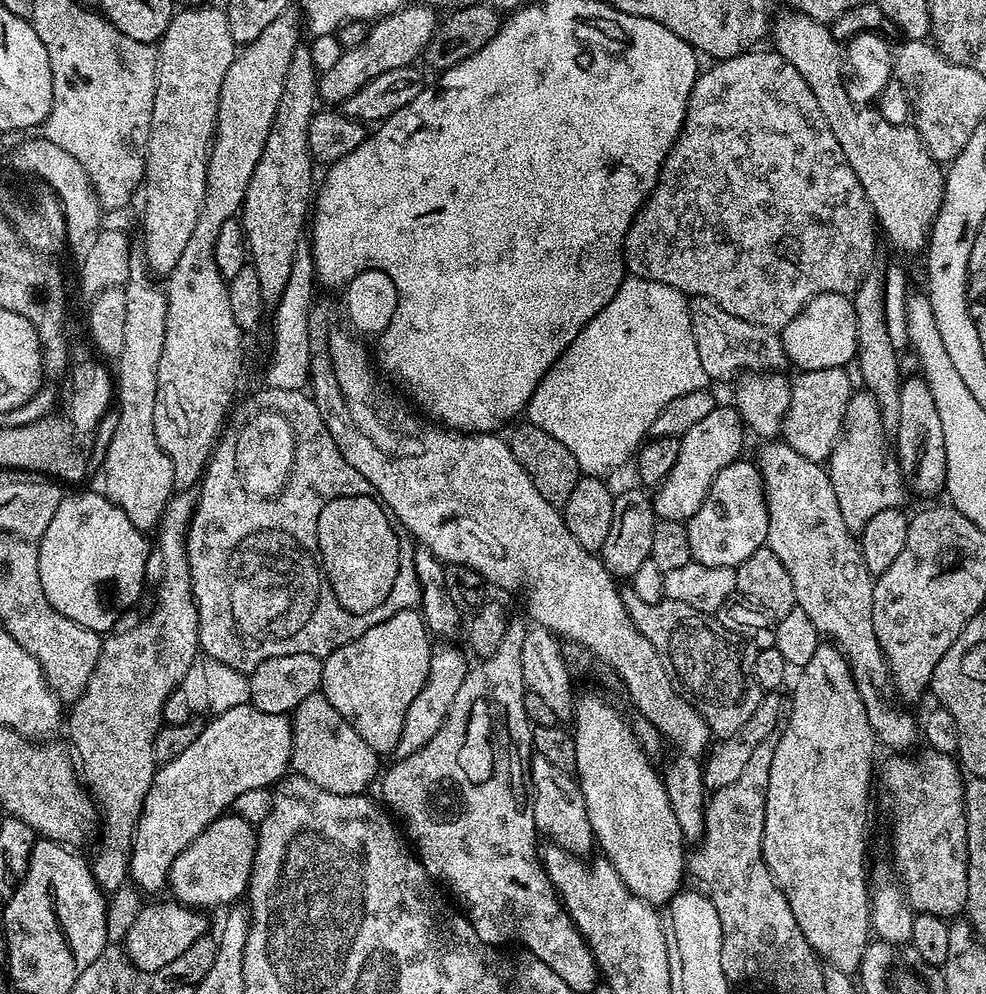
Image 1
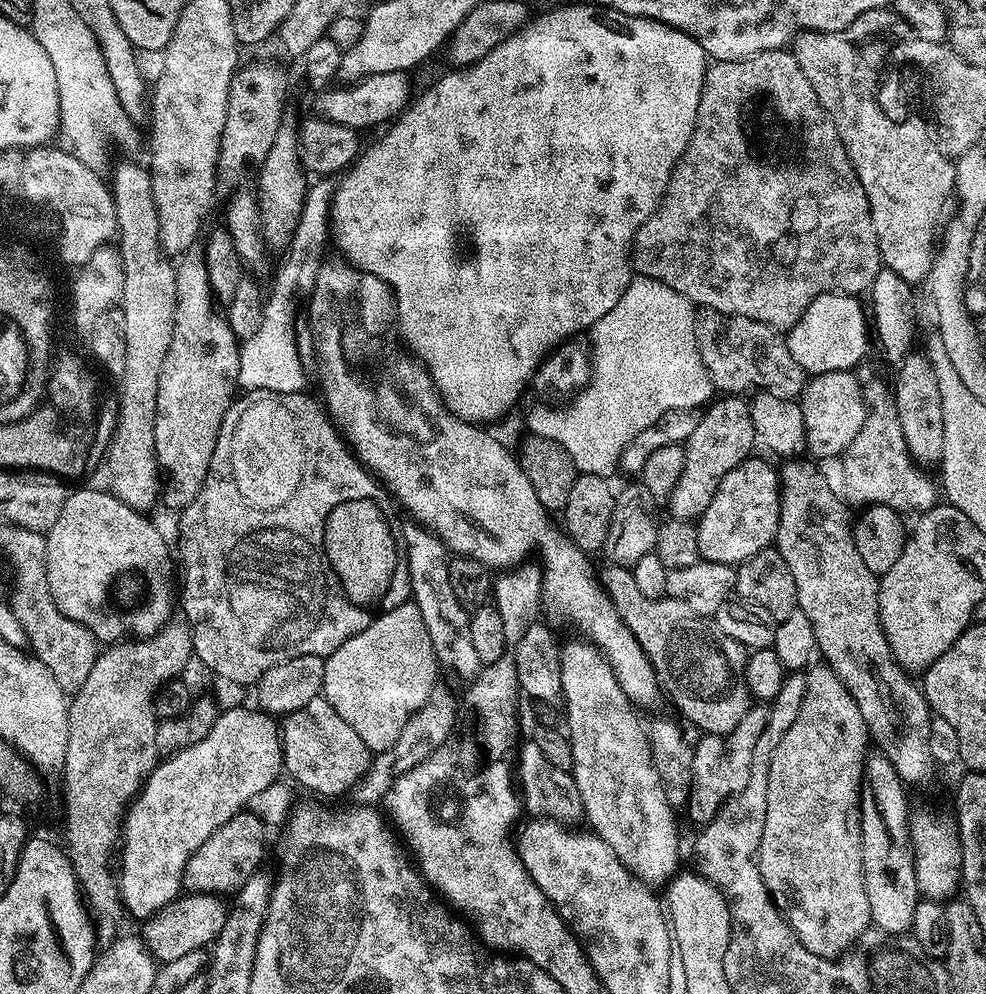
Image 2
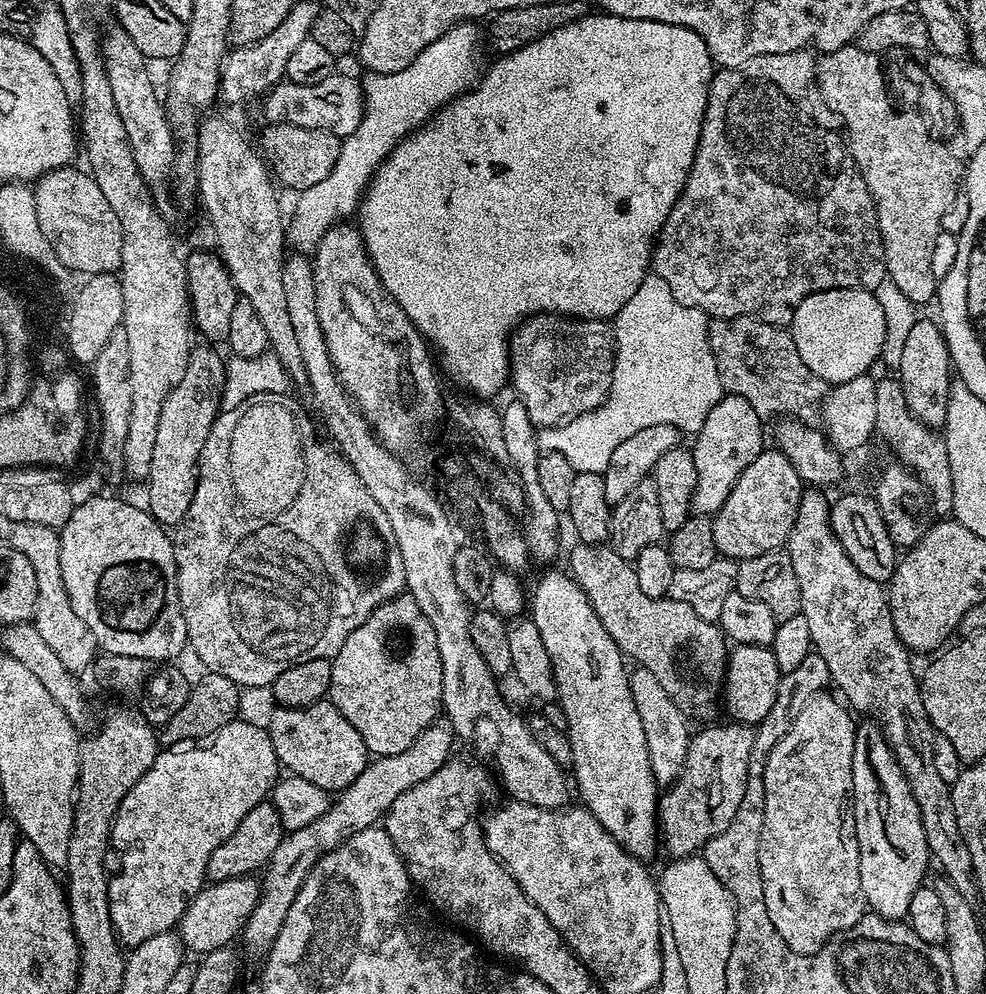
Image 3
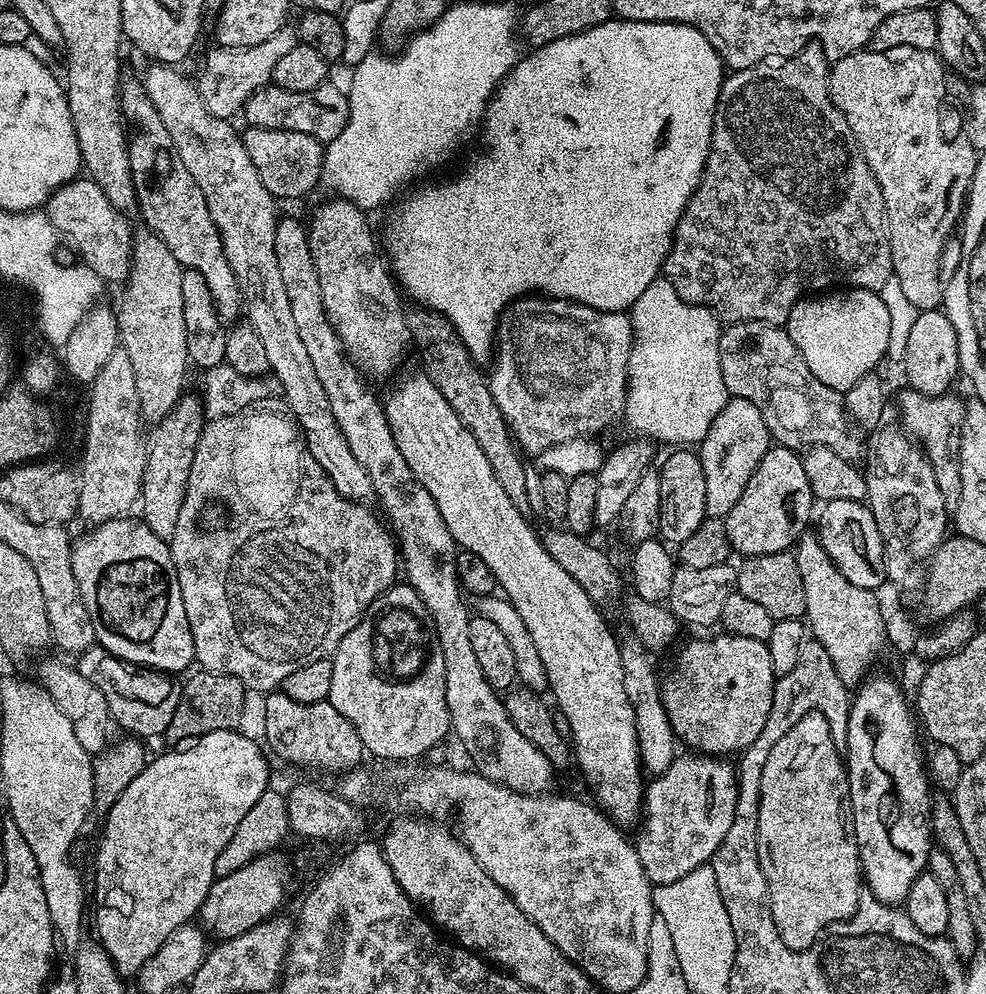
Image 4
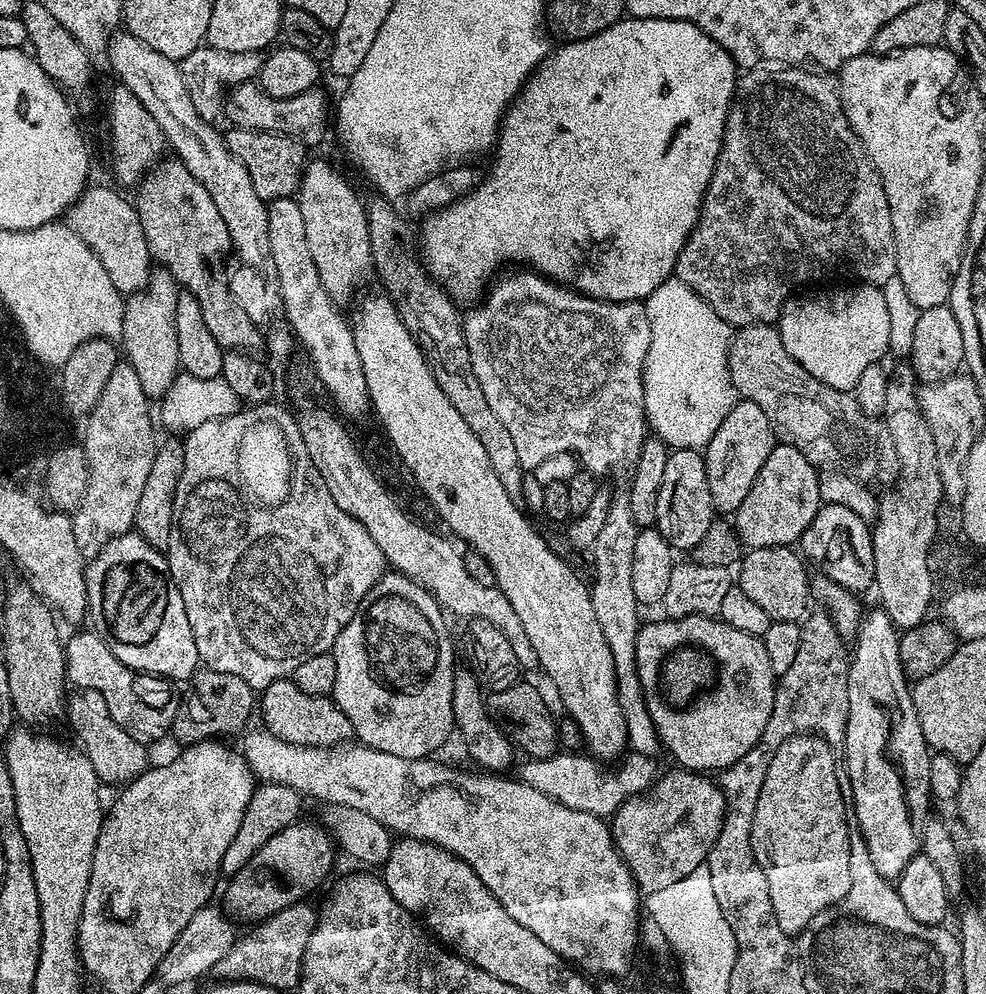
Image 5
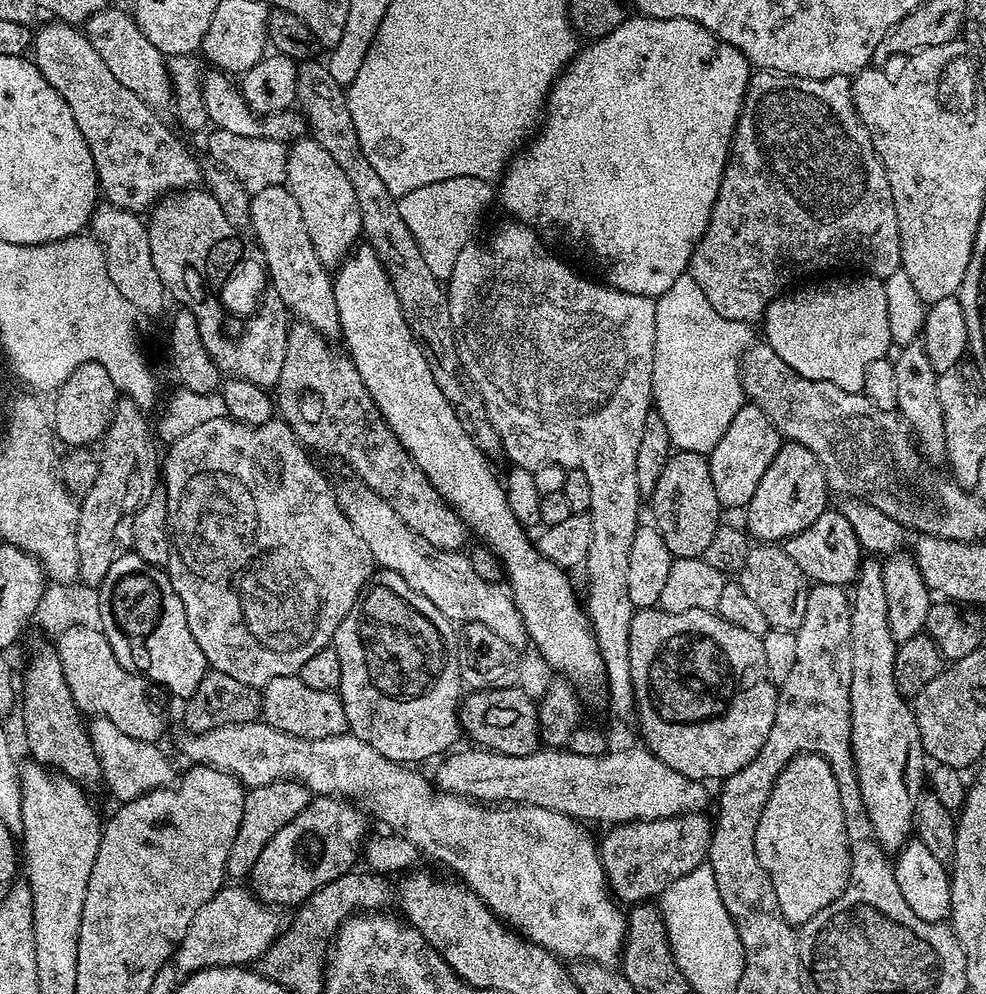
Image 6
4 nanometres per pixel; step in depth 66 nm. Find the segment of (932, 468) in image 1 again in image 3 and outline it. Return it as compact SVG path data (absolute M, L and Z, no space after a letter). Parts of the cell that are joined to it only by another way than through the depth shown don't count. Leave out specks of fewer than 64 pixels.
M917 318L910 334L907 335L906 342L903 343L902 360L898 369L898 379L906 406L915 420L933 430L943 425L953 376L954 369L948 353L948 340L944 336L944 329L935 319Z

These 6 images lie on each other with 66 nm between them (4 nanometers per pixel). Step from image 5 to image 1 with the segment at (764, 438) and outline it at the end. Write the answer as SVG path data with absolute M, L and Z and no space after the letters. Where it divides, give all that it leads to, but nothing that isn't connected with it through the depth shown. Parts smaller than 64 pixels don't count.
M732 406L712 408L701 420L687 425L686 431L679 437L680 449L678 462L674 462L674 470L655 489L654 507L661 520L678 520L686 522L702 506L714 478L726 466L741 459L744 448L746 427L739 414Z

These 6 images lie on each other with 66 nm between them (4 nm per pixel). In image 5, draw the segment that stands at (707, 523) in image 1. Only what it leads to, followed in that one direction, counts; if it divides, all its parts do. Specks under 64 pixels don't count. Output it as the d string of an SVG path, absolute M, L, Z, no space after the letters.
M777 443L770 450L770 458L766 458L766 466L758 470L750 494L742 498L742 506L734 514L734 527L741 545L745 549L795 545L820 509L820 475L817 465L810 463L806 454L789 444Z

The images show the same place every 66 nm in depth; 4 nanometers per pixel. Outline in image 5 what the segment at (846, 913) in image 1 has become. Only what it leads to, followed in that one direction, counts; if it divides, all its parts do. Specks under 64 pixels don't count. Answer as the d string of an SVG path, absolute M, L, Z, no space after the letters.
M815 734L791 736L784 741L779 750L772 753L772 761L758 794L758 806L754 810L750 830L752 853L770 890L770 902L778 926L788 936L804 931L826 909L837 907L850 890L850 816L846 811L845 793L844 796L840 793L841 777L840 780L836 777L838 756L832 752L835 752L833 745Z

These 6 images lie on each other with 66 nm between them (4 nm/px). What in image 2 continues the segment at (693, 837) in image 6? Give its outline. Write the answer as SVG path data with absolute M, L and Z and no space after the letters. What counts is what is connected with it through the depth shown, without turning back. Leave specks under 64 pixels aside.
M764 706L749 707L748 713L725 736L701 735L692 748L692 785L688 787L686 810L696 826L709 824L718 810L732 797L739 794L750 782L754 750L758 738L765 735L768 726L768 712Z

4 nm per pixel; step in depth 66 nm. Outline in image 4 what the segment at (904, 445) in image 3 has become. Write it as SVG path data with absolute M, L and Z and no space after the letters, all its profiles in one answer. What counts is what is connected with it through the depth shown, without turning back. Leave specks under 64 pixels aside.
M909 389L900 400L900 420L905 432L922 445L928 455L930 466L934 470L934 478L938 482L938 490L942 490L944 505L949 514L955 513L958 498L962 492L960 478L960 457L958 455L958 433L960 423L964 421L965 401L953 394L943 396L927 396Z

